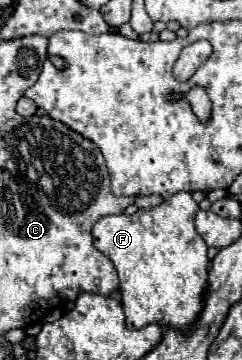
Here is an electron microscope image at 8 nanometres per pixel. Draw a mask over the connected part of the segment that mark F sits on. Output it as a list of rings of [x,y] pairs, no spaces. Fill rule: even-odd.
[[[176,192],[174,196],[166,198],[160,206],[154,208],[140,208],[136,214],[114,214],[100,218],[94,228],[94,246],[106,254],[120,276],[121,303],[126,314],[126,326],[138,330],[150,322],[158,322],[164,328],[180,328],[188,330],[196,320],[198,312],[202,310],[202,294],[206,290],[208,280],[208,256],[206,256],[206,242],[194,230],[194,214],[198,204],[188,192]]]

